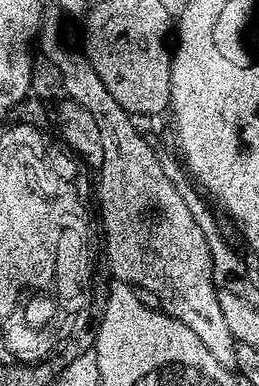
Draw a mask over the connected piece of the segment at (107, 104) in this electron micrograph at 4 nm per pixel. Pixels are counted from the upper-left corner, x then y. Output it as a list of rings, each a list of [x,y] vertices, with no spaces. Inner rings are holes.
[[[46,16],[39,30],[39,53],[42,58],[55,67],[59,67],[59,75],[63,79],[64,96],[70,101],[79,103],[87,111],[91,111],[91,119],[95,119],[95,127],[101,125],[99,143],[103,143],[103,163],[99,170],[101,186],[97,193],[101,196],[101,225],[105,228],[105,261],[109,264],[108,272],[118,281],[125,281],[138,290],[151,291],[159,299],[160,308],[176,321],[182,321],[199,339],[203,347],[211,351],[211,355],[223,363],[227,370],[236,370],[236,351],[239,344],[232,337],[230,328],[219,307],[219,288],[212,279],[212,257],[208,250],[207,240],[203,231],[195,223],[194,216],[183,203],[182,196],[171,185],[170,179],[163,173],[159,160],[155,157],[152,144],[133,126],[134,118],[119,103],[115,103],[107,87],[95,69],[86,60],[84,52],[64,49],[61,46],[61,25],[55,18]]]

